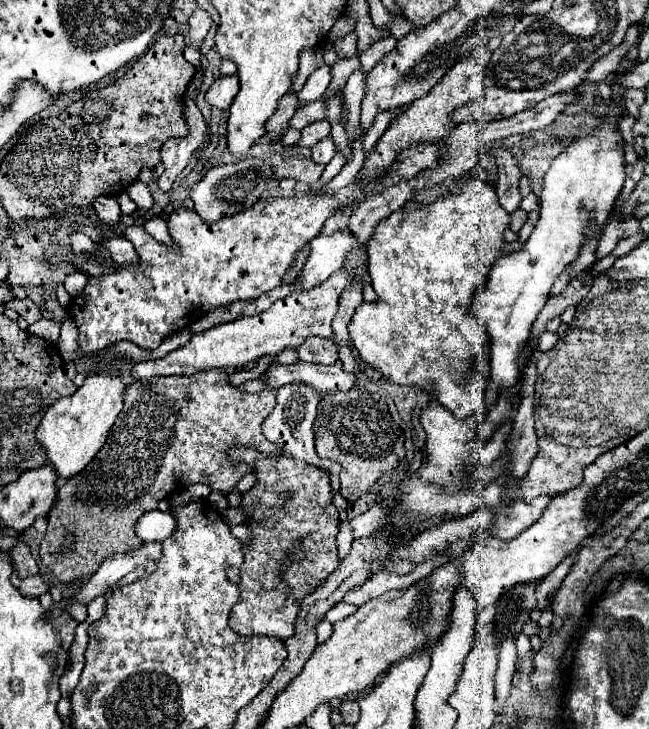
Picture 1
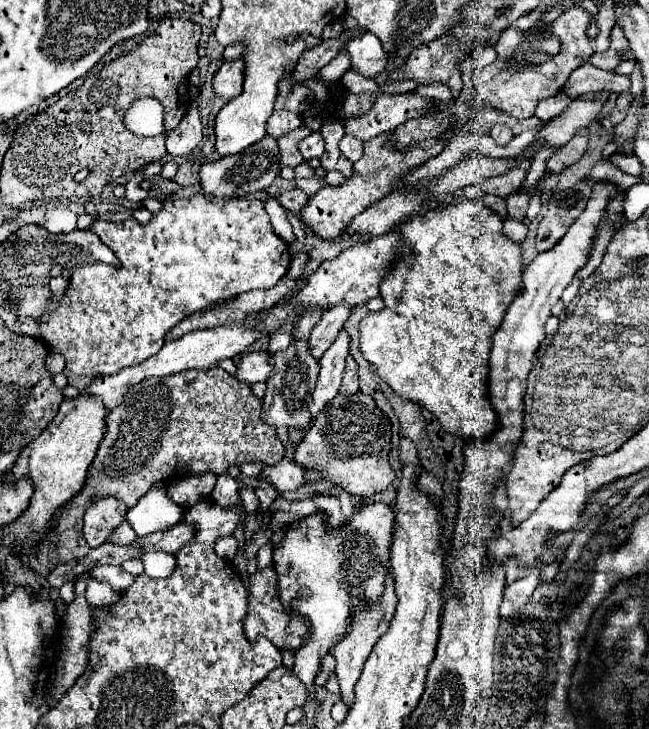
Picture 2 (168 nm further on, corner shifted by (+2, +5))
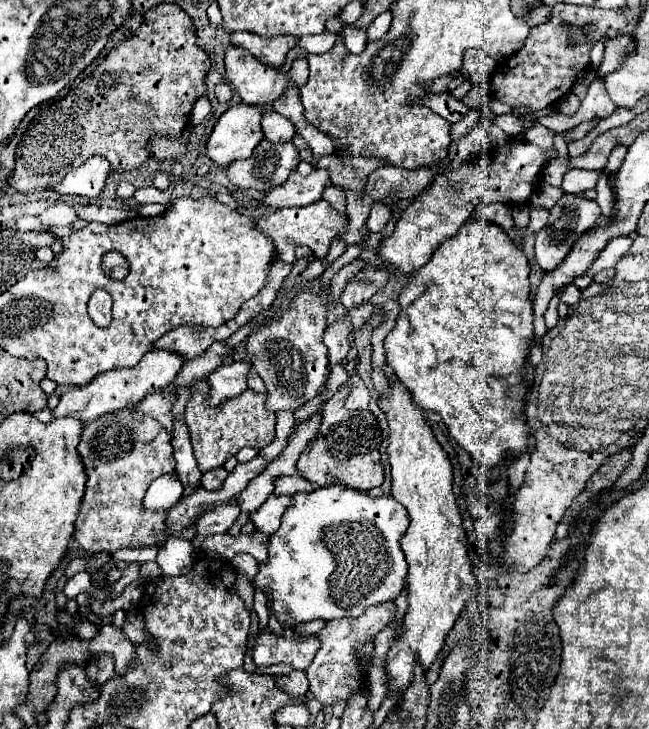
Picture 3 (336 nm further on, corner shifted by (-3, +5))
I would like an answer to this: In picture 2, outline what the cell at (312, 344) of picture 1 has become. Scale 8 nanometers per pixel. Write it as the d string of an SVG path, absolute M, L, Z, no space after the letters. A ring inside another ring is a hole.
M336 304L334 308L328 308L324 312L322 320L314 326L314 330L310 334L310 348L312 348L312 356L316 360L320 360L322 354L336 340L340 328L346 324L346 320L350 316L350 310L352 310L350 304Z

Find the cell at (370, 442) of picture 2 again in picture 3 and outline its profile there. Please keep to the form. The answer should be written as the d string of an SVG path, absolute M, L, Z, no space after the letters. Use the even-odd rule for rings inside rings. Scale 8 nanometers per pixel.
M339 388L339 392L323 406L321 432L299 456L297 470L317 486L331 486L341 482L353 490L367 492L381 486L385 480L379 452L381 440L381 428L375 414L371 410L347 410L345 392Z

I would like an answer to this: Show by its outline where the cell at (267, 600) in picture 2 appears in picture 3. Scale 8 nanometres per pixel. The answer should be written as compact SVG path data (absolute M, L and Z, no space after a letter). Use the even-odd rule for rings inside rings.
M263 628L253 646L253 662L257 666L271 666L279 662L287 662L297 670L307 670L313 656L319 650L317 636L277 636L269 628Z

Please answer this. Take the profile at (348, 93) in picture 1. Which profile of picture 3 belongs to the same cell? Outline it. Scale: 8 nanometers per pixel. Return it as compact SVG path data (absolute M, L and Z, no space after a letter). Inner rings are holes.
M385 10L383 14L379 14L379 16L369 24L369 28L367 28L367 42L371 42L371 40L381 40L381 38L387 34L389 24L391 24L391 12Z

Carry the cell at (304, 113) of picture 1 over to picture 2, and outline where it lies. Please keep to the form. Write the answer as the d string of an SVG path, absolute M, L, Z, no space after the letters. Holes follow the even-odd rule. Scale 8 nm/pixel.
M276 110L266 122L266 134L274 138L282 138L284 134L298 128L300 124L302 124L300 114L290 112L290 110Z

